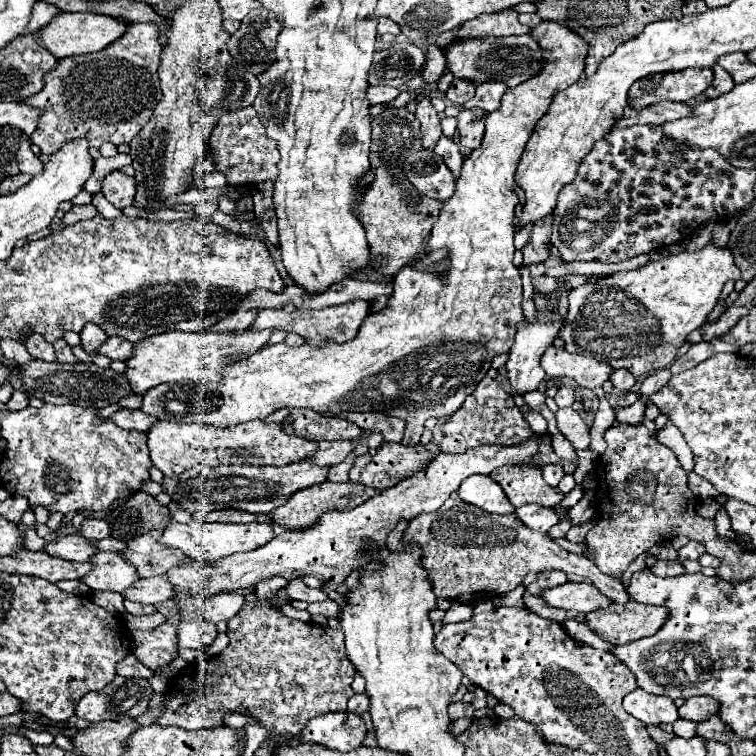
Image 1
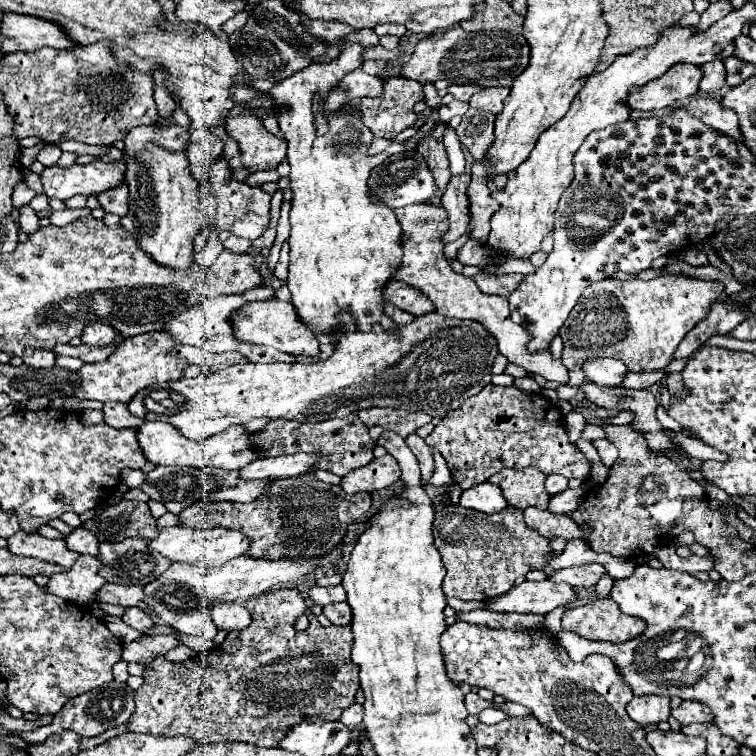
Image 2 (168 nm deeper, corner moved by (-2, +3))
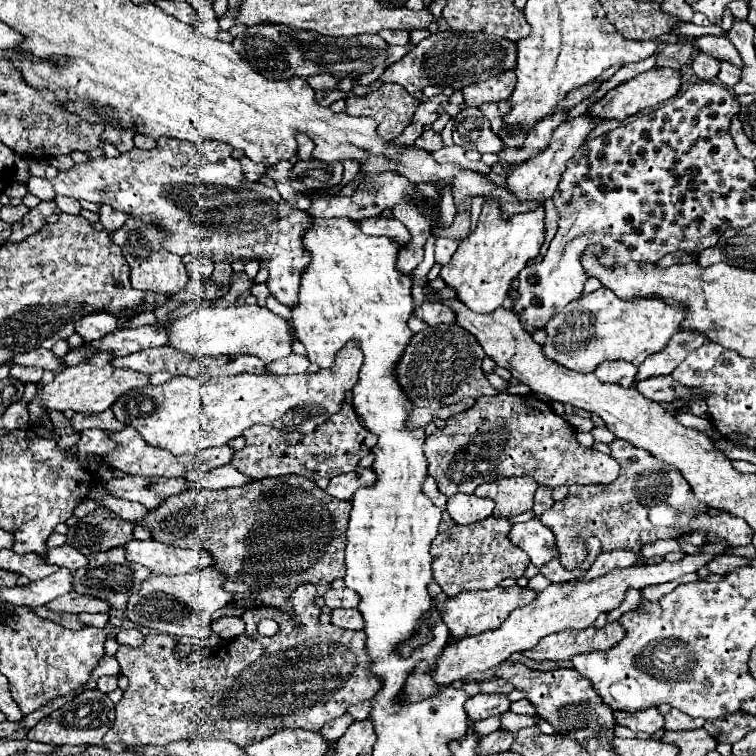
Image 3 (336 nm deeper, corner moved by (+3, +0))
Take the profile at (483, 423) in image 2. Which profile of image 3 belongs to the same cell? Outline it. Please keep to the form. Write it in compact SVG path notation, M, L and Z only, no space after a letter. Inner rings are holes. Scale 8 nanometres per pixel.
M500 393L498 397L482 397L472 409L454 415L446 419L446 427L436 429L426 439L424 445L426 459L428 459L428 473L436 479L438 489L444 495L454 493L466 493L472 495L474 489L482 483L498 481L504 477L520 477L530 475L540 487L558 487L558 485L608 485L618 477L620 465L604 453L598 453L594 449L582 447L576 441L574 427L560 415L552 411L552 407L544 401L540 401L534 395L506 395Z

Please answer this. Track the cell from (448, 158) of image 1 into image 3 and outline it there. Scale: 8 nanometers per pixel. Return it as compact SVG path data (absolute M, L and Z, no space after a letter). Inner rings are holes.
M440 237L440 239L436 241L436 263L438 263L438 265L450 263L450 259L452 259L456 247L458 247L458 241L442 239L442 237Z

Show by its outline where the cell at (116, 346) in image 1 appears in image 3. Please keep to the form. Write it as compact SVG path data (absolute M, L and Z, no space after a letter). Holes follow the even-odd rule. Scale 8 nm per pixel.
M32 349L32 351L26 351L18 357L12 357L10 361L6 361L6 365L38 365L42 369L56 369L58 365L62 365L64 361L58 359L52 351L48 349Z

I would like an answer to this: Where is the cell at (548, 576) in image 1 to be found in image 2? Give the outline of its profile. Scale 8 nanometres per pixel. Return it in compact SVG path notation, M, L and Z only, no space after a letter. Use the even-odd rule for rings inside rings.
M581 564L581 566L571 566L571 568L561 568L561 570L553 570L553 574L549 576L551 582L567 582L571 586L595 586L597 580L605 574L605 568L601 564Z

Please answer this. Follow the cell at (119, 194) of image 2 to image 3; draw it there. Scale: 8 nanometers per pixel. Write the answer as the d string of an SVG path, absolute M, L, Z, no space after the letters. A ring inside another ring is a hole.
M102 205L102 209L100 209L100 223L104 225L104 231L108 231L108 233L118 231L118 229L124 225L126 219L128 219L126 213L114 211L114 209L108 207L108 205Z

